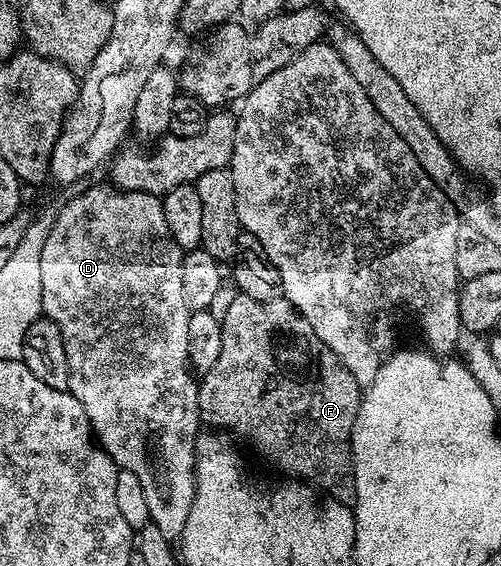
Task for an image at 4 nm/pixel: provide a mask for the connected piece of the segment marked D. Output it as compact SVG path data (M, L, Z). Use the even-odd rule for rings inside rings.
M93 184L85 193L67 198L61 204L60 214L50 235L46 235L46 247L42 247L43 316L58 323L58 331L62 331L62 343L66 347L66 363L70 363L67 390L74 395L74 399L78 399L78 403L82 403L100 448L105 449L111 455L112 460L120 469L138 475L138 480L142 483L142 491L146 495L151 524L156 525L158 531L162 531L162 535L166 535L170 539L179 539L184 534L186 515L190 515L190 503L194 503L196 435L202 429L198 395L196 394L198 385L188 364L188 340L190 339L192 313L186 303L186 291L182 287L182 263L185 250L180 249L178 243L174 243L174 239L170 235L170 227L166 227L164 202L157 194L139 193L105 185Z

